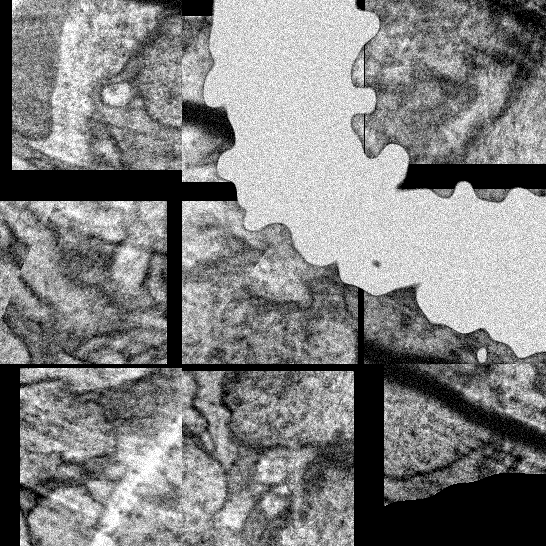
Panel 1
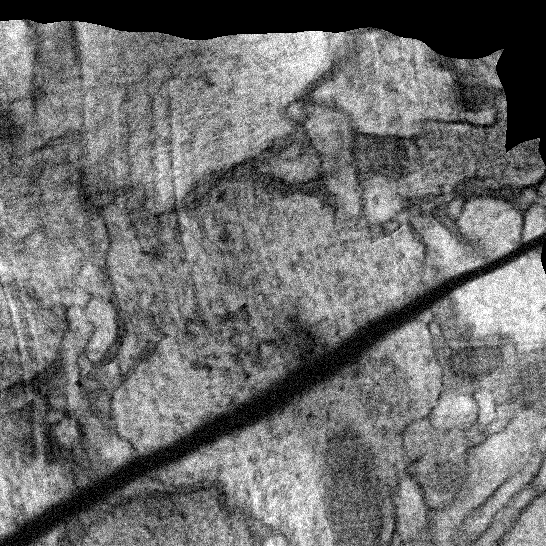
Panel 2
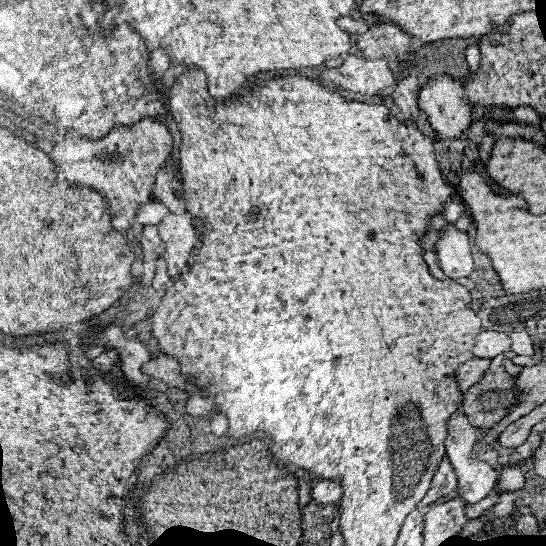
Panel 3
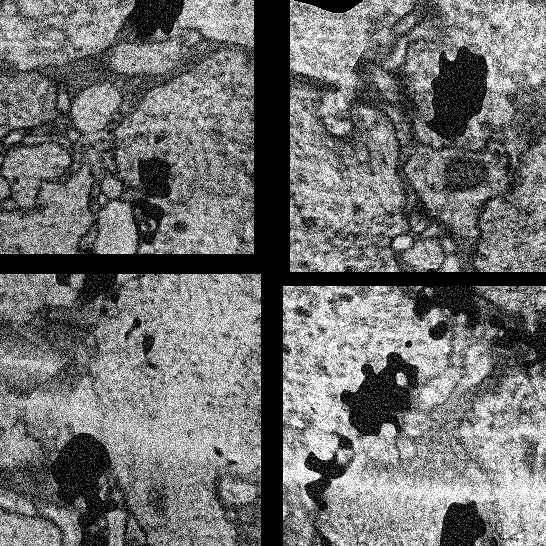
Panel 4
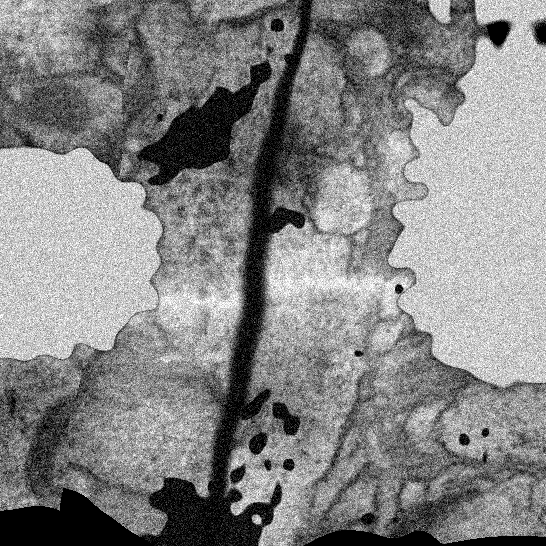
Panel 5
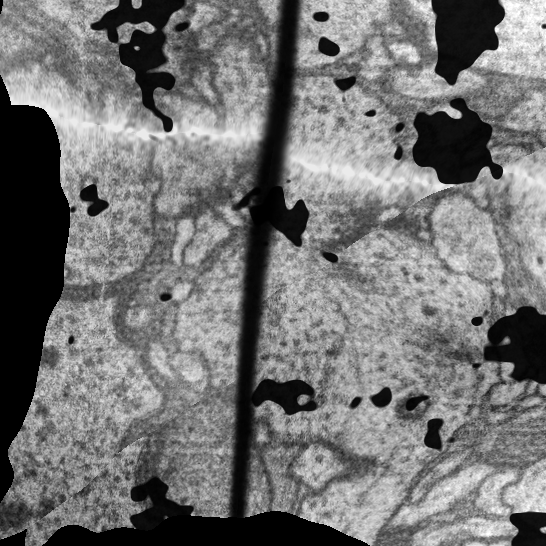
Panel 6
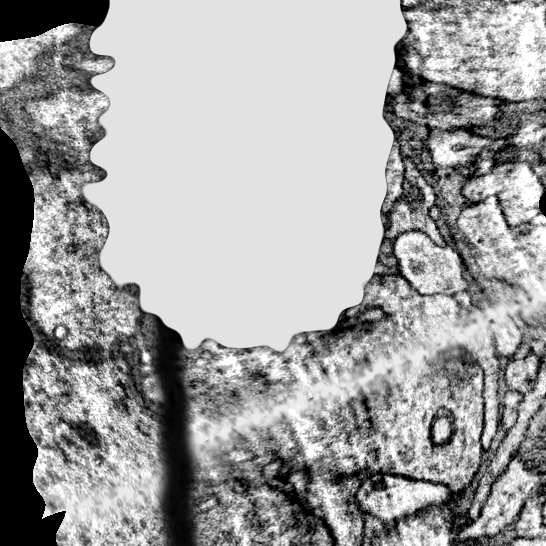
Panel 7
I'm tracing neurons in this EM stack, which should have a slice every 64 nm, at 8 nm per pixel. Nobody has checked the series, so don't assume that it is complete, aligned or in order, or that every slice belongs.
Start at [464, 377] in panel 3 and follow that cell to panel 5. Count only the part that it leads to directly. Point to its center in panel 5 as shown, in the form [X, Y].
[385, 334]

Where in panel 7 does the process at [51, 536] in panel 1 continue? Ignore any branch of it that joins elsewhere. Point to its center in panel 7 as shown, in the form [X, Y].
[520, 196]

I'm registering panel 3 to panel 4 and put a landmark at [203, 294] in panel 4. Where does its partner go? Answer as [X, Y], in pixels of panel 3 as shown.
[357, 270]

